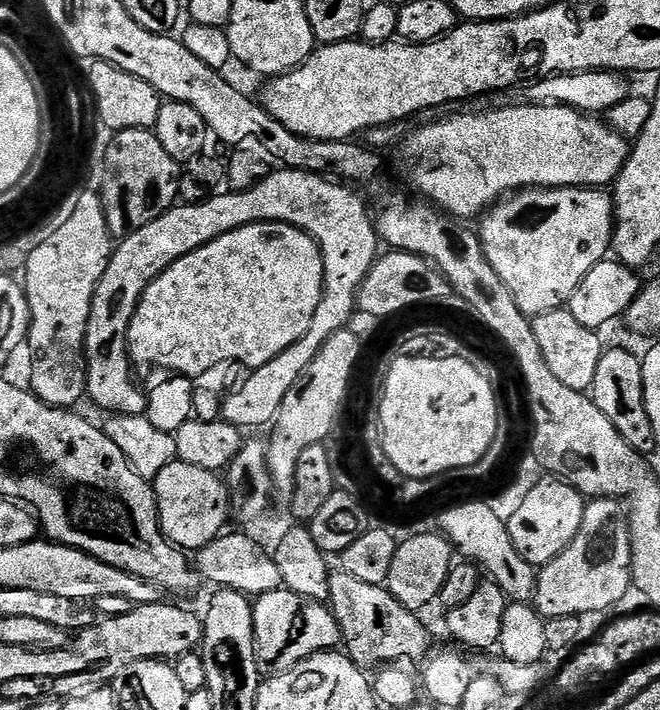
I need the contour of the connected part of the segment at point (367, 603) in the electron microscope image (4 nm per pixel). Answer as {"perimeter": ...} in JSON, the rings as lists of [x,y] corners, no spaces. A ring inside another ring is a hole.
{"perimeter":[[[336,570],[328,578],[327,603],[340,627],[340,639],[346,655],[361,670],[369,670],[375,664],[392,666],[404,662],[400,660],[419,661],[427,657],[433,647],[420,616],[396,600],[387,587],[358,582],[358,578],[350,578],[350,574]]]}

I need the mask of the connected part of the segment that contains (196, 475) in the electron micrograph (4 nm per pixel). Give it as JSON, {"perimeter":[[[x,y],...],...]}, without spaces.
{"perimeter":[[[177,458],[162,466],[162,470],[155,478],[154,487],[160,515],[160,532],[177,548],[181,550],[205,548],[229,527],[227,524],[230,488],[217,473],[202,466],[187,464]]]}

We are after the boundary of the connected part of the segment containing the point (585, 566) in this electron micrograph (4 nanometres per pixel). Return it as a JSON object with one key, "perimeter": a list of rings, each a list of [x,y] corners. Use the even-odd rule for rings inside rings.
{"perimeter":[[[592,500],[584,509],[582,526],[578,534],[550,563],[543,565],[536,574],[536,589],[530,601],[536,613],[545,620],[562,618],[563,616],[589,616],[592,613],[604,614],[607,608],[612,608],[624,595],[632,582],[632,543],[628,529],[627,511],[618,500]]]}

